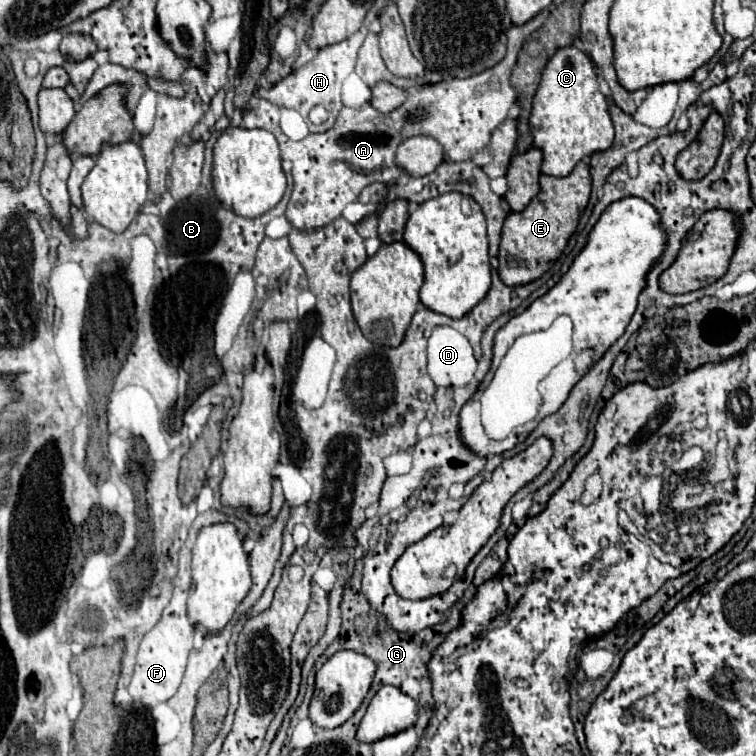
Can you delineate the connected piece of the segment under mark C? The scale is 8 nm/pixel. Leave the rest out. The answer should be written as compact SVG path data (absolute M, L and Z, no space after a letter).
M560 48L546 64L534 96L530 134L532 146L540 148L544 154L540 170L548 176L566 176L582 158L612 146L614 126L606 98L600 92L592 60L578 48Z

